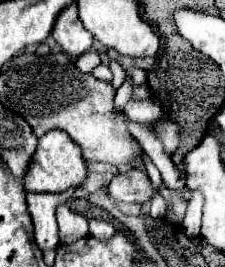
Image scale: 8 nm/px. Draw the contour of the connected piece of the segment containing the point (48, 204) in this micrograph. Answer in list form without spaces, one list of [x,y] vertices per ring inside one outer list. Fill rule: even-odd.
[[[75,187],[63,193],[27,193],[29,213],[33,217],[35,233],[33,239],[41,251],[59,247],[59,225],[57,225],[57,207],[65,205],[74,194]]]

